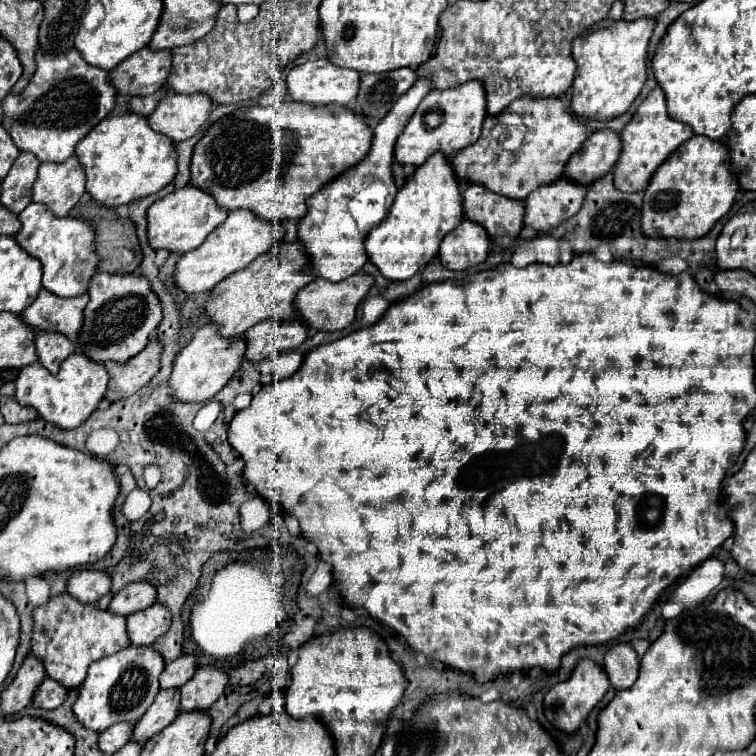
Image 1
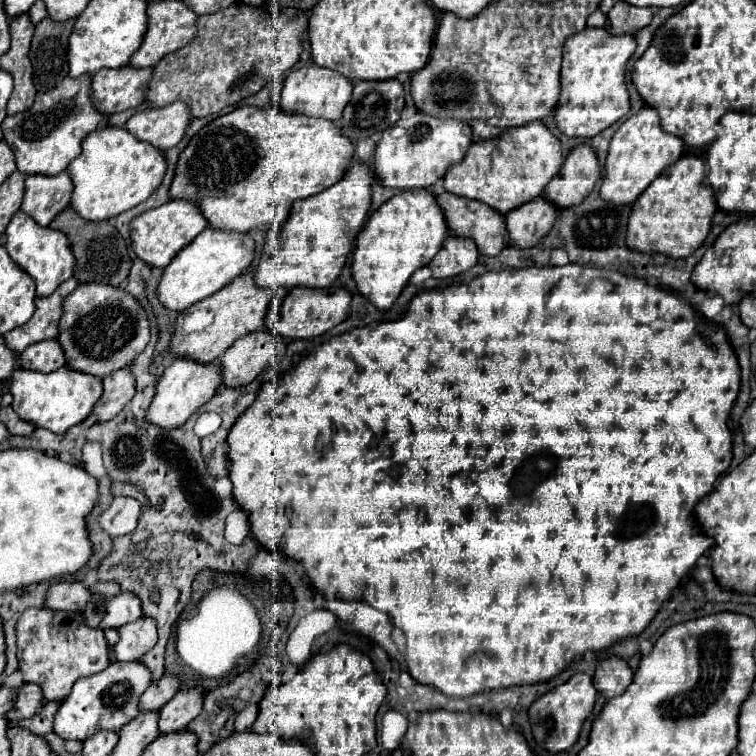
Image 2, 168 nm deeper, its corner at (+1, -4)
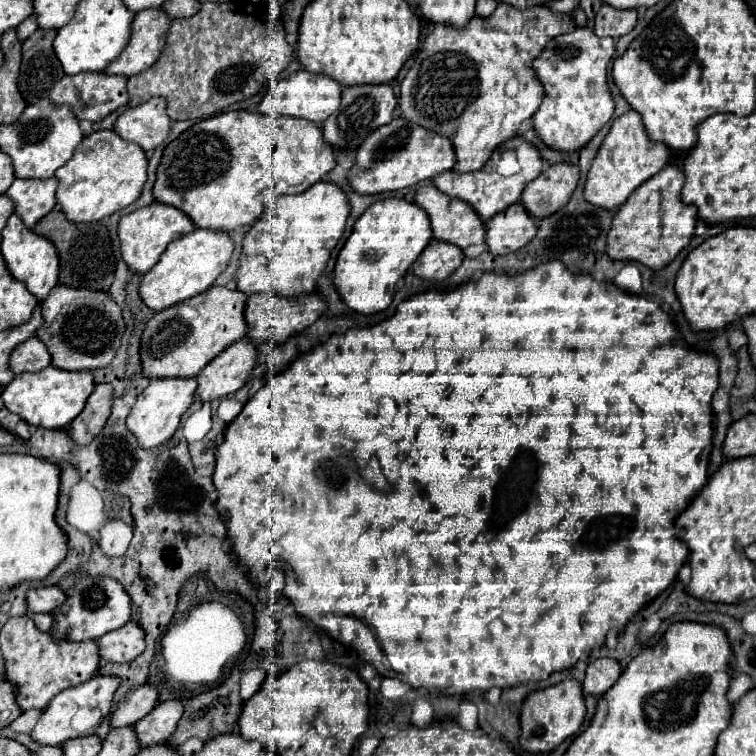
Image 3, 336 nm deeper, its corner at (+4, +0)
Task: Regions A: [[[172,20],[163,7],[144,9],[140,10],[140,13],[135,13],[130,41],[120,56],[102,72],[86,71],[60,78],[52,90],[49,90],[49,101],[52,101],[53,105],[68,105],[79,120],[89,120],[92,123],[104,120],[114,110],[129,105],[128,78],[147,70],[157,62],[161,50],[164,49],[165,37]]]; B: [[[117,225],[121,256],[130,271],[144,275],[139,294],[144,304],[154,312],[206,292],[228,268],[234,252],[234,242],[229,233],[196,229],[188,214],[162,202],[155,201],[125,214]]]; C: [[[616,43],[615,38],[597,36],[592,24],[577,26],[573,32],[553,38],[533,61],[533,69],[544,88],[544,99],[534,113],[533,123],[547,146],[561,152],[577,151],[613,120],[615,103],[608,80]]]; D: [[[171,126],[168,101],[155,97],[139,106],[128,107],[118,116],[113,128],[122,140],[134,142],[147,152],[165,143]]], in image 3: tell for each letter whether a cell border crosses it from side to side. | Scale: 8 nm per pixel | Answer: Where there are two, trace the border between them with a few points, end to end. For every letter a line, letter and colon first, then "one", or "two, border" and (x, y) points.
A: two, border (102, 71), (124, 74), (128, 77)
B: two, border (195, 229), (177, 237), (159, 256), (145, 275)
C: one
D: one

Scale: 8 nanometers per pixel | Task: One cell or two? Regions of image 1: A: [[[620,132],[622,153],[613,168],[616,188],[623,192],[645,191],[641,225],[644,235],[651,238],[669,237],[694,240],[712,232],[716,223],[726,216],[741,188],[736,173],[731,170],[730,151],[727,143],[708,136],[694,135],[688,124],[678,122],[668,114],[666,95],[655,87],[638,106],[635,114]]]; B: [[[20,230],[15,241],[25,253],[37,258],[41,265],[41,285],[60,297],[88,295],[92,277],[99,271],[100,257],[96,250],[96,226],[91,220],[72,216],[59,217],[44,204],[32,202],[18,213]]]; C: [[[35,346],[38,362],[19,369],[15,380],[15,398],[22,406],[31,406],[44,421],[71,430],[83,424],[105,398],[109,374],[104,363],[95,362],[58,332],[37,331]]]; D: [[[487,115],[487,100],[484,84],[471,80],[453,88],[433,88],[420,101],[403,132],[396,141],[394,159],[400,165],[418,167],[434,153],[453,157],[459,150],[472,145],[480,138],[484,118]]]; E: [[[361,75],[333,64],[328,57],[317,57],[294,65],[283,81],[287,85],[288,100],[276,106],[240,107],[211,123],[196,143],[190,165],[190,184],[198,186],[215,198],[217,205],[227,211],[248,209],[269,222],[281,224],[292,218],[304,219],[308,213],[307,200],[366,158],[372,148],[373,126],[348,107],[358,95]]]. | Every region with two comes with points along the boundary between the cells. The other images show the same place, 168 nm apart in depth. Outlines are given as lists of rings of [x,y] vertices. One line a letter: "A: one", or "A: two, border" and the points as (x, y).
A: two, border (693, 135), (684, 141), (655, 170), (645, 190)
B: one
C: two, border (78, 348), (55, 372), (52, 372), (38, 362)
D: one
E: two, border (289, 99), (304, 101), (308, 104), (330, 104), (346, 107)

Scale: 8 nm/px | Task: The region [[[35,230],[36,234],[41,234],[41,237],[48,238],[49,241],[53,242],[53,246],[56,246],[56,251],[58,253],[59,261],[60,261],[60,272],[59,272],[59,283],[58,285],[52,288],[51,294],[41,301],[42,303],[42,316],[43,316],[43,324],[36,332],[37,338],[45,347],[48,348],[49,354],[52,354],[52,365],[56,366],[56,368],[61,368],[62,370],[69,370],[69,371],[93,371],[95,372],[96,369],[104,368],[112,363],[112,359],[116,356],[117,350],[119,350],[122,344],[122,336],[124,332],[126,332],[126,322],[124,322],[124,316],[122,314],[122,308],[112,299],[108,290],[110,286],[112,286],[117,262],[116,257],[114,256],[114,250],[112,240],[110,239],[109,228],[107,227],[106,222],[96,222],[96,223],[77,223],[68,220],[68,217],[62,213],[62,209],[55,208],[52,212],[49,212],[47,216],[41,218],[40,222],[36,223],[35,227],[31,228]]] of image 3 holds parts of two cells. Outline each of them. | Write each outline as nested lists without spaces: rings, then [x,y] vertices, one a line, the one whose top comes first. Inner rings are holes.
[[[55,208],[31,229],[35,230],[36,234],[41,234],[41,237],[48,238],[53,242],[53,246],[56,246],[60,261],[59,284],[108,292],[115,277],[117,262],[106,222],[72,222],[62,213],[62,209]]]
[[[58,283],[41,303],[43,324],[37,330],[36,336],[48,348],[49,354],[52,354],[52,365],[62,370],[95,372],[96,369],[104,368],[112,363],[112,359],[122,344],[126,322],[124,322],[121,306],[112,299],[110,293],[71,288]]]

